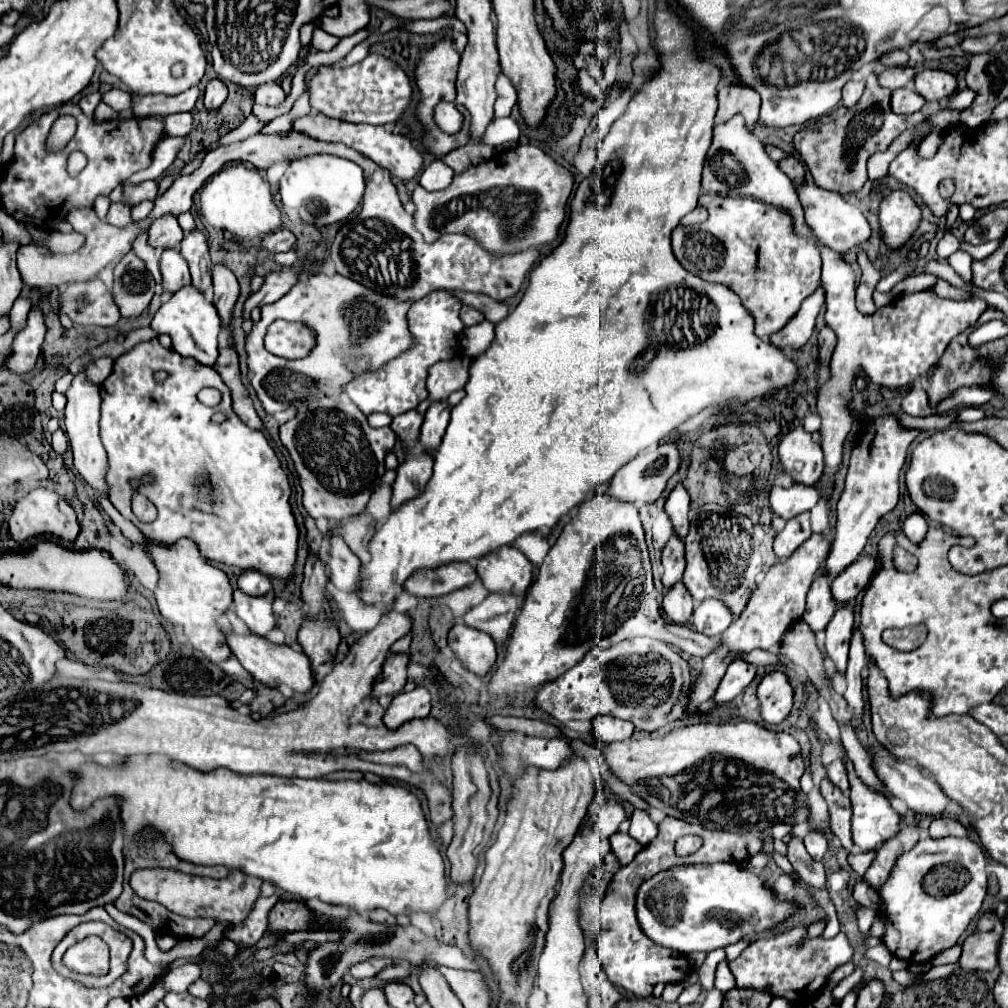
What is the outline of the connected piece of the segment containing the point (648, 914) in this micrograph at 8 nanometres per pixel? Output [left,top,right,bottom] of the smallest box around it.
[635,863,799,953]

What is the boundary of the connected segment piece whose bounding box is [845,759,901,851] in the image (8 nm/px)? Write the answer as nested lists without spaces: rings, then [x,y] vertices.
[[[845,759],[845,767],[847,767],[847,775],[849,775],[849,795],[851,795],[851,805],[853,805],[853,817],[851,817],[851,831],[853,831],[853,843],[861,849],[861,851],[877,851],[885,839],[891,839],[893,835],[897,835],[899,831],[899,823],[901,823],[901,815],[891,807],[891,801],[885,793],[875,791],[871,787],[867,787],[855,773],[855,767],[849,759]]]

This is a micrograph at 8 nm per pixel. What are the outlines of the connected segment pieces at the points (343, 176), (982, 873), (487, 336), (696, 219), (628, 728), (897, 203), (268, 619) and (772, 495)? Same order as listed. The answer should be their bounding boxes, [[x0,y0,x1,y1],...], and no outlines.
[[279,155,363,227],[877,837,987,965],[459,321,493,357],[680,205,707,226],[591,715,633,743],[879,191,921,251],[233,589,277,637],[769,483,819,521]]

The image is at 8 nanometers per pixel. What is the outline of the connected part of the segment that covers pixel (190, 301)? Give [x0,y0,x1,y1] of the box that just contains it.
[149,285,221,365]

